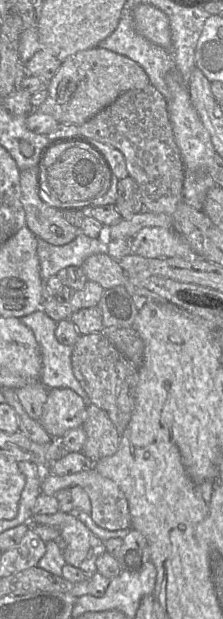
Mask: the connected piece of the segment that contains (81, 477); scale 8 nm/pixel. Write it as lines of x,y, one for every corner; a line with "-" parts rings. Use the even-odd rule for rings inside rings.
91,465
86,469
67,475
53,475
43,471
41,493
54,495
61,489
70,489
73,486
80,486
89,496
91,502
91,519
96,525
110,531
132,528
131,515
128,501
120,487
111,479
102,476

